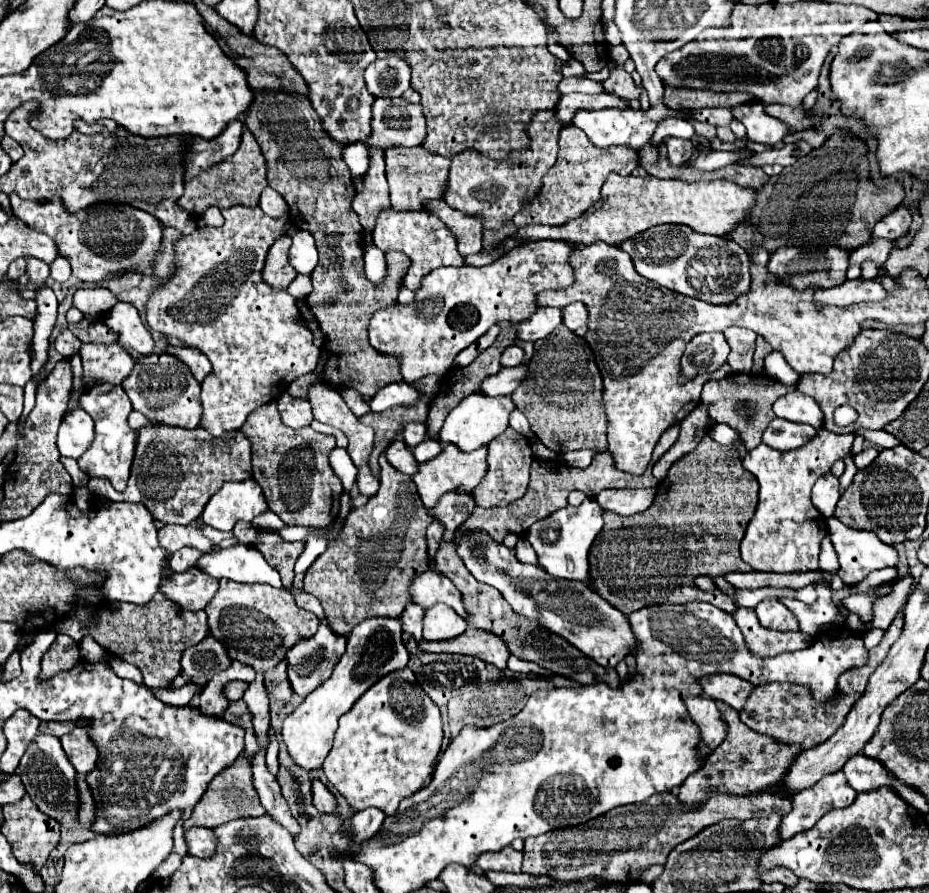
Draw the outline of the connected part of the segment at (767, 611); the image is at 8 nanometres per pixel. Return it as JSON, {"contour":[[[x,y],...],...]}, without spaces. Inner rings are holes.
{"contour":[[[762,600],[754,612],[758,614],[758,620],[762,622],[762,626],[770,628],[770,630],[798,630],[798,620],[794,618],[794,614],[790,614],[790,610],[778,602],[778,600]]]}

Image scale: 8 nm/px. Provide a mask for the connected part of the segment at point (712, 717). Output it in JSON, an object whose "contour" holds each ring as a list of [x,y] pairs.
{"contour":[[[694,696],[694,698],[686,698],[684,700],[690,718],[694,720],[694,724],[700,728],[702,732],[702,742],[700,748],[704,754],[706,750],[714,750],[724,738],[726,738],[726,720],[722,718],[720,710],[716,708],[716,702],[710,698],[702,698],[702,696]]]}

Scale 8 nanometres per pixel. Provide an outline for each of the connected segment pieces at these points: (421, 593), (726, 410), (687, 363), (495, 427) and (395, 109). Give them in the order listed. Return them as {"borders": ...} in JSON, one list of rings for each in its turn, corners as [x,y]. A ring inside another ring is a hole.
{"borders":[[[[426,570],[426,574],[418,574],[418,578],[414,578],[414,582],[410,584],[410,596],[414,598],[414,604],[426,602],[426,604],[418,604],[424,608],[440,604],[440,602],[448,604],[462,618],[466,618],[458,588],[446,576],[434,572],[434,570]]],[[[730,374],[724,380],[708,380],[704,384],[702,404],[708,406],[708,414],[716,422],[728,424],[730,428],[734,428],[740,434],[746,450],[752,450],[762,442],[762,434],[764,434],[766,426],[772,422],[772,418],[776,418],[772,414],[772,404],[776,402],[776,398],[788,394],[788,390],[794,390],[794,386],[784,386],[778,380],[764,376],[764,374]],[[738,402],[748,402],[748,408],[750,408],[750,416],[744,422],[742,422],[742,416],[736,414]]],[[[722,332],[698,334],[688,342],[682,354],[682,360],[680,360],[682,382],[688,382],[690,378],[694,378],[696,372],[708,374],[718,370],[726,362],[728,352],[730,352],[730,346]]],[[[470,394],[448,414],[448,418],[438,434],[438,440],[446,442],[446,444],[454,444],[462,452],[472,452],[476,448],[482,448],[508,428],[508,416],[510,416],[512,408],[514,408],[514,404],[512,404],[510,396],[490,398],[484,394]]],[[[376,98],[372,106],[372,134],[364,144],[390,144],[390,146],[420,146],[426,138],[426,118],[422,104],[410,104],[404,98]]]]}

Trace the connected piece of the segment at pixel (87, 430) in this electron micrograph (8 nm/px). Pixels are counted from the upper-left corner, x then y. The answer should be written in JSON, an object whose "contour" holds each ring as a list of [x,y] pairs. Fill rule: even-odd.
{"contour":[[[78,406],[72,414],[62,420],[58,432],[58,450],[62,456],[78,458],[82,450],[90,448],[94,438],[94,422],[92,418]]]}

